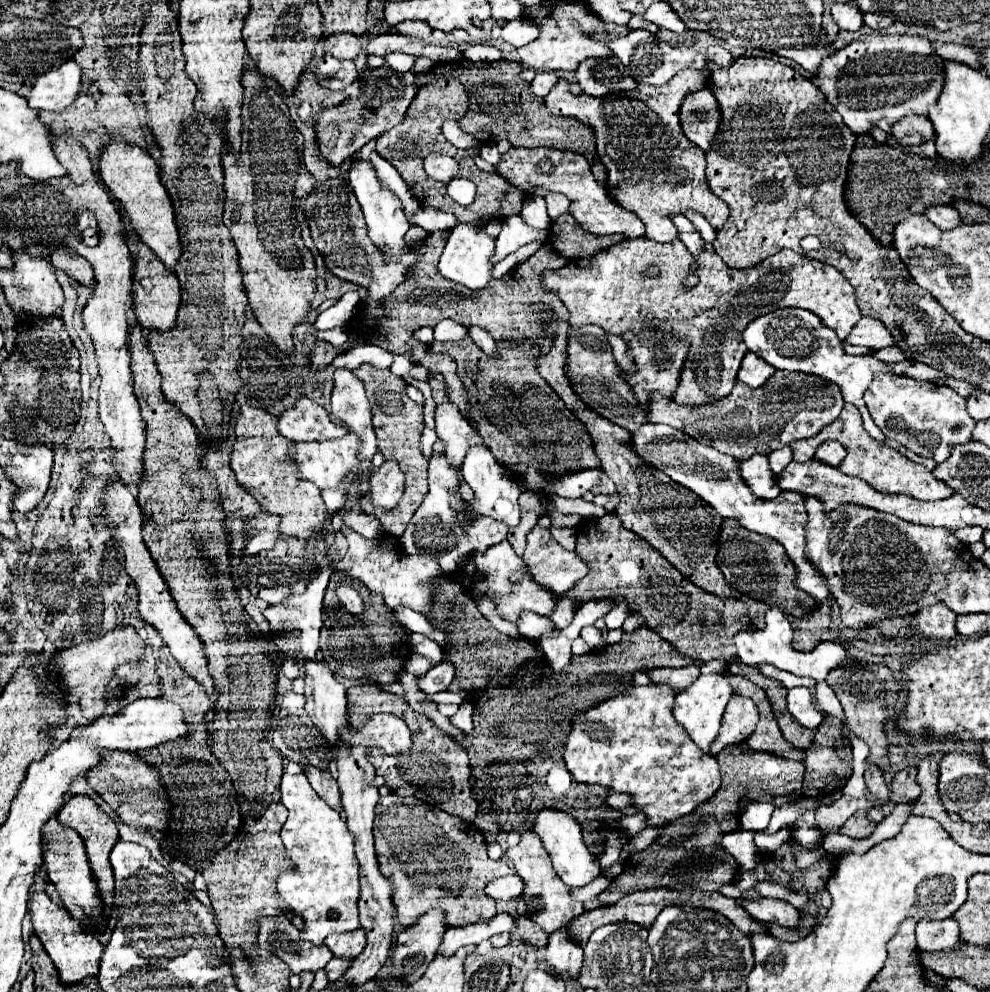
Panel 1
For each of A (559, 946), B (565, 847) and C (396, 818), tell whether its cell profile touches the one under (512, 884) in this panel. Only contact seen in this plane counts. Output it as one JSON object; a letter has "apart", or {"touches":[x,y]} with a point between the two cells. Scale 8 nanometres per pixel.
{"A":"apart","B":"apart","C":{"touches":[486,886]}}

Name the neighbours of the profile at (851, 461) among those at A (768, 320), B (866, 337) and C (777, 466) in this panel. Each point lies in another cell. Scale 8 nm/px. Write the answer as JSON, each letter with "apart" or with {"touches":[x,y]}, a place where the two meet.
{"A":{"touches":[862,422]},"B":"apart","C":{"touches":[792,452]}}

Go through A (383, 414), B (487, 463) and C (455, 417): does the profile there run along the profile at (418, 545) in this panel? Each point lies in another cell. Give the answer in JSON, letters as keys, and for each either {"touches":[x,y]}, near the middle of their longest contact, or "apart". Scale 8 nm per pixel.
{"A":{"touches":[427,489]},"B":{"touches":[478,516]},"C":{"touches":[450,461]}}

